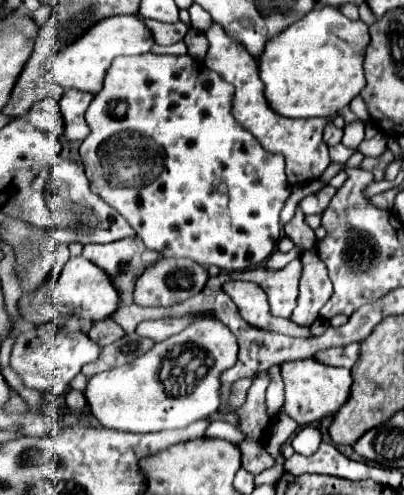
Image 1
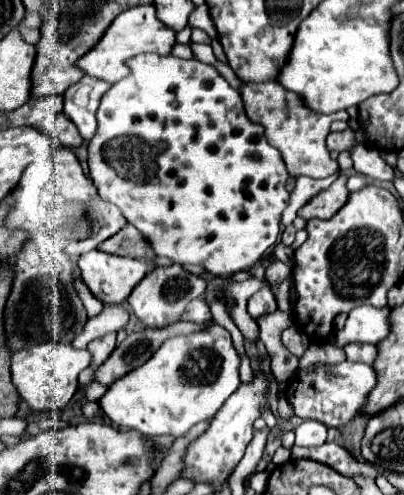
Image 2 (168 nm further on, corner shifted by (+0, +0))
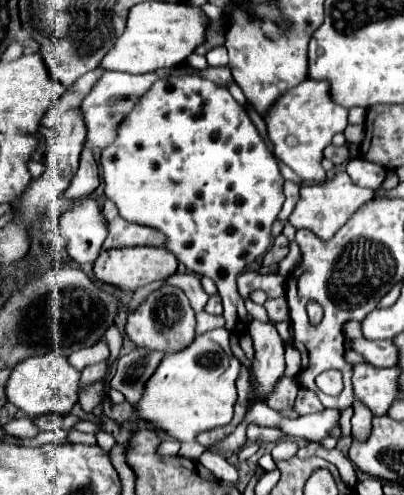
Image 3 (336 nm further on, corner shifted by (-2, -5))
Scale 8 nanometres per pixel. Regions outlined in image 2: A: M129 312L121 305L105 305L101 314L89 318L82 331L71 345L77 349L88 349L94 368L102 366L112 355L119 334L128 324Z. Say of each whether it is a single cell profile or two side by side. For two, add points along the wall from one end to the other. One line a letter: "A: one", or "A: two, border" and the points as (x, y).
A: two, border (118, 334), (111, 331), (102, 337), (94, 339), (87, 348)

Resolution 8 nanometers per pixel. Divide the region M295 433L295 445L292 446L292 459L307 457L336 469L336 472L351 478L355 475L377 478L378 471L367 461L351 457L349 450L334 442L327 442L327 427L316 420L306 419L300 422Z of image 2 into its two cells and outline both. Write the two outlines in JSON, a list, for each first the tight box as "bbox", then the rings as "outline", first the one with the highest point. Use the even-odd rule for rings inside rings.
[{"bbox":[295,419,327,447],"outline":[[[306,419],[300,422],[295,433],[295,445],[300,447],[316,447],[324,444],[327,438],[327,427],[316,420]]]},{"bbox":[292,442,378,478],"outline":[[[325,442],[316,447],[292,446],[292,459],[307,457],[307,459],[317,460],[336,469],[336,472],[351,478],[355,475],[377,478],[378,471],[367,461],[357,460],[351,457],[349,450],[334,442]]]}]

